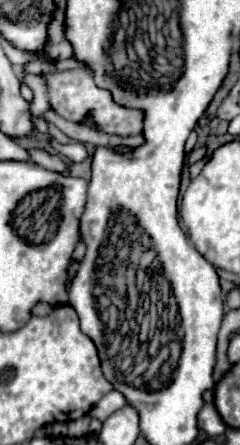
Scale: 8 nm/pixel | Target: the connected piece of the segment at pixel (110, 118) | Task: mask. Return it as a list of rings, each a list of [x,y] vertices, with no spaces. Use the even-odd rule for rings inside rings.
[[[91,70],[45,72],[41,76],[47,82],[49,106],[65,120],[71,120],[77,124],[87,124],[91,128],[97,128],[107,134],[117,134],[117,136],[137,136],[143,132],[143,110],[125,108],[121,104],[115,104],[111,92],[107,92],[105,88],[99,88],[95,84]]]

